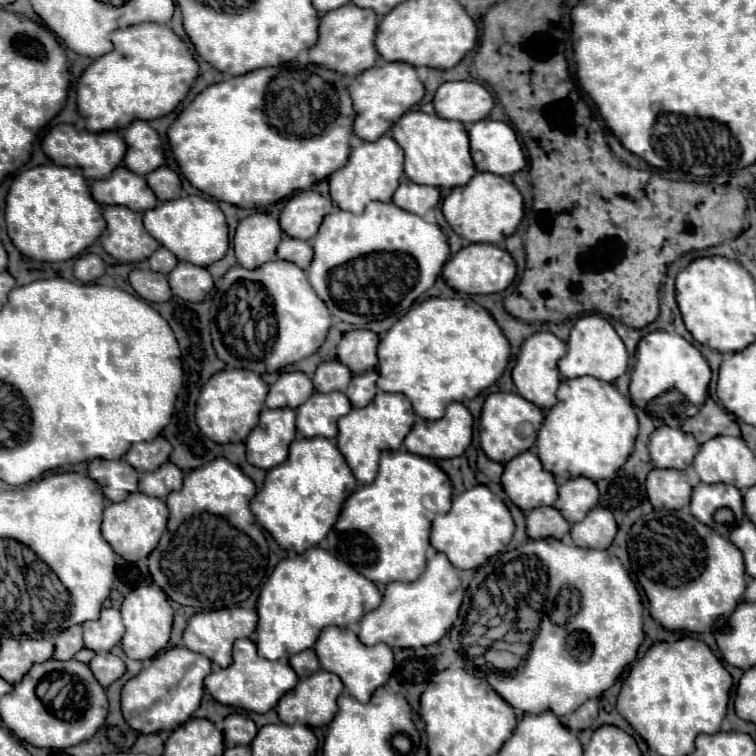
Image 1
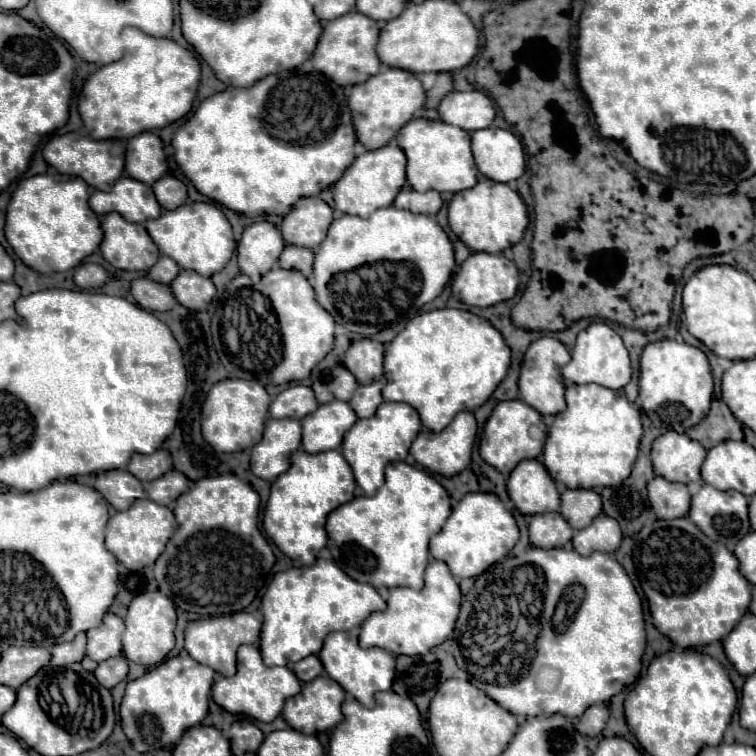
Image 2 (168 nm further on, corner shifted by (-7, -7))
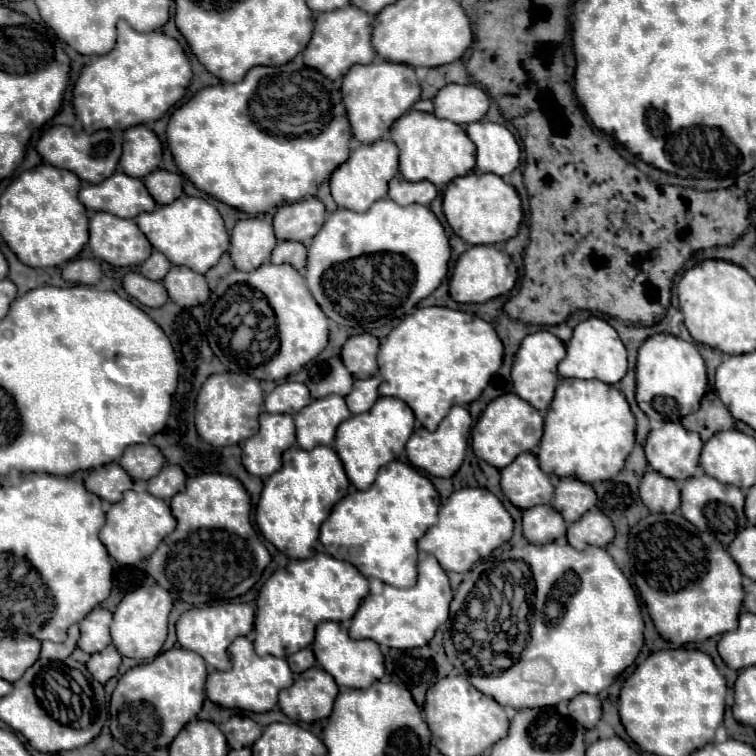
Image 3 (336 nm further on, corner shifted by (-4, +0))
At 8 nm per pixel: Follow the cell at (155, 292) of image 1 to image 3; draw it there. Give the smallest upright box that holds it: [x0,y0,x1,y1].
[122,273,168,307]

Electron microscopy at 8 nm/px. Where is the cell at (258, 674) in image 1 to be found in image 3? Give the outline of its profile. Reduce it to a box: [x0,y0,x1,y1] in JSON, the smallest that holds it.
[206,637,294,713]

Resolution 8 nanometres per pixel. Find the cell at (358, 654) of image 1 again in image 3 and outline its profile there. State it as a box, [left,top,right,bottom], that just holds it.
[312,621,384,689]

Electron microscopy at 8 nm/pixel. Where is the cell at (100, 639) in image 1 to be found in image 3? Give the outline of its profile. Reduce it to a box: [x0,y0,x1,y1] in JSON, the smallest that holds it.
[78,607,112,653]

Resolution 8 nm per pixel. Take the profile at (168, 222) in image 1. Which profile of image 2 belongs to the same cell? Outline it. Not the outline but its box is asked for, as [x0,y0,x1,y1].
[145,202,235,276]

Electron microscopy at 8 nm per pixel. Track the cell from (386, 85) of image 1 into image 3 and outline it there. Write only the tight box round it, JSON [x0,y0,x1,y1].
[342,63,420,143]

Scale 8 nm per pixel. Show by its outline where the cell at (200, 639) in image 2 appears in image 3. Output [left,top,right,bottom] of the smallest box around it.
[176,603,254,671]

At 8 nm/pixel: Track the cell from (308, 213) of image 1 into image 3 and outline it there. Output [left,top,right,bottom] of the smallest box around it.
[274,197,326,243]

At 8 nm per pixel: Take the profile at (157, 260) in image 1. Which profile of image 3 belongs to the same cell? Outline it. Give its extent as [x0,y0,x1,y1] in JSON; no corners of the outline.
[140,251,170,281]

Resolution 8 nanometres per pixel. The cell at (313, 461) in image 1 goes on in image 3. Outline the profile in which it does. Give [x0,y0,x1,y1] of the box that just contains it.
[256,445,348,559]

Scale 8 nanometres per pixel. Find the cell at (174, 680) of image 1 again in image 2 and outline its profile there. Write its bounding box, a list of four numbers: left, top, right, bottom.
[119,654,213,752]

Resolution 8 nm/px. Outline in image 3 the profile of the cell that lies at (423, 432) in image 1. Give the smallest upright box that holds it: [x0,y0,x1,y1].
[406,405,472,477]

